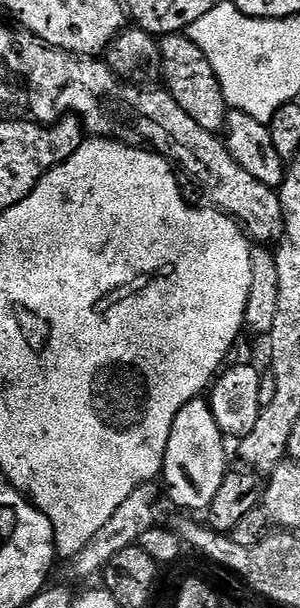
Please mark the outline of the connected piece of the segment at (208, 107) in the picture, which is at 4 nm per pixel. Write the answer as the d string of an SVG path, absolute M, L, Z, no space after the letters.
M169 35L159 45L160 72L165 72L164 88L203 127L203 131L220 134L225 127L225 120L229 118L230 108L223 95L223 87L219 87L219 79L215 71L211 71L211 63L207 63L207 55L195 47L195 43L188 35Z

